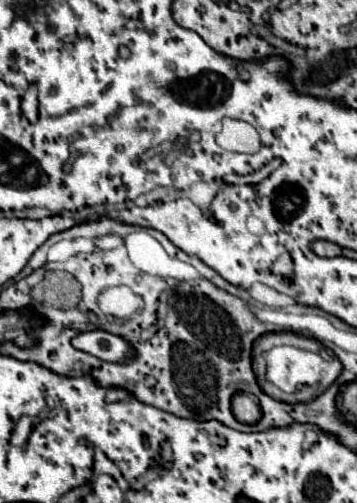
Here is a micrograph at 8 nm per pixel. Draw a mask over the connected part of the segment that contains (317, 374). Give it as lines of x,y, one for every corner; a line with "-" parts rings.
275,347
265,353
265,361
267,379
285,393
299,391
307,385
319,385
321,393
341,373
341,363
337,359
325,361
317,353
295,347

